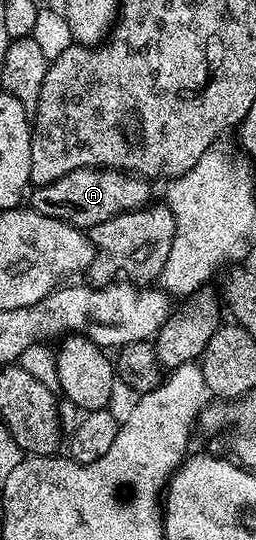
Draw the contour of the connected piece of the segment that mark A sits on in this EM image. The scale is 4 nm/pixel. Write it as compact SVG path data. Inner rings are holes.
M104 168L76 170L67 172L67 176L51 184L36 187L28 195L27 202L35 212L43 216L61 218L75 227L88 228L103 220L126 214L129 210L139 210L142 206L150 205L149 186L146 179L132 172Z

